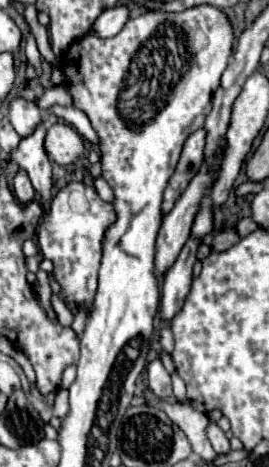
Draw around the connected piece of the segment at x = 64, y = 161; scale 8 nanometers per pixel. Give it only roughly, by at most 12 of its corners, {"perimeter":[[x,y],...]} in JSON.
{"perimeter":[[66,123],[48,129],[44,149],[58,165],[82,157],[84,143]]}

